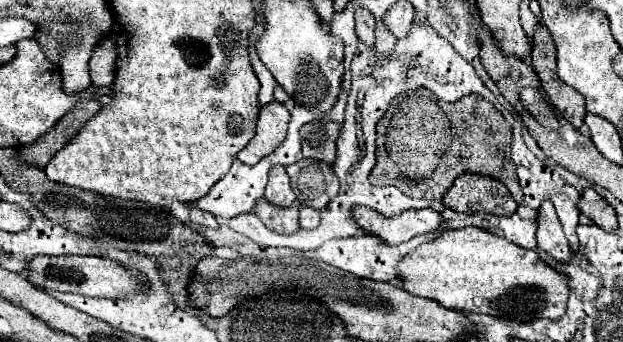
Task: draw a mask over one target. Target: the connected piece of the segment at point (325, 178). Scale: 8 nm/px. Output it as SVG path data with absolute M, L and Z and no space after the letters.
M300 159L298 163L286 167L286 173L294 185L292 191L296 193L296 199L300 199L300 205L304 207L320 211L338 193L338 179L334 177L332 167L322 161Z

